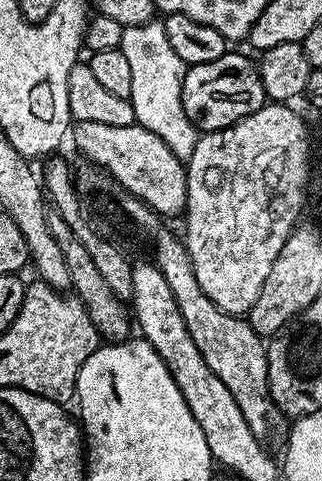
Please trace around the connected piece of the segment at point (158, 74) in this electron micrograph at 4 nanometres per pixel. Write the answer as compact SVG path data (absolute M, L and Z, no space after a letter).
M153 19L145 24L125 26L119 49L129 60L133 75L129 101L134 107L137 124L154 131L170 147L176 158L187 161L192 157L200 137L182 107L182 83L187 65L171 47L163 22Z

